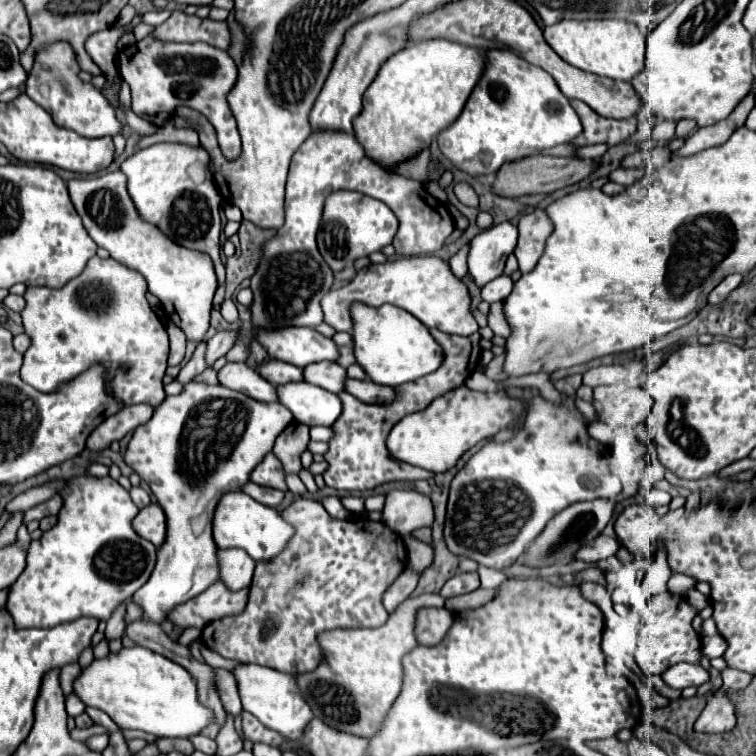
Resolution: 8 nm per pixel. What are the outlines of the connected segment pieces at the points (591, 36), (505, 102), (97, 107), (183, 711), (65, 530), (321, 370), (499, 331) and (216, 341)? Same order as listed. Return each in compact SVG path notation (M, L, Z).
M561 20L543 30L547 44L571 66L597 76L629 82L645 62L645 36L637 24L625 20Z
M501 50L487 52L487 60L489 60L489 68L485 68L481 82L471 92L459 118L437 134L439 150L447 160L451 160L455 168L459 168L469 176L497 174L499 168L507 162L535 156L557 144L571 142L583 132L583 124L577 112L573 112L573 106L569 104L569 100L557 88L557 84L553 84L553 78L543 68L537 68L527 60L513 56L513 52L501 52Z
M53 42L35 54L33 68L25 82L27 96L49 110L57 126L77 130L87 138L101 138L101 136L117 136L123 134L123 122L117 118L113 104L105 98L105 94L95 88L91 82L83 82L79 78L79 62L73 46L67 42Z
M143 646L123 648L119 654L109 654L103 660L93 660L93 664L85 668L75 680L73 690L87 706L95 706L107 712L121 730L143 730L157 738L193 738L215 722L213 710L199 702L193 676L183 666Z
M77 476L67 482L61 496L63 508L59 510L57 524L51 530L43 532L39 540L33 540L33 548L29 550L29 564L9 590L7 606L13 612L17 628L55 628L83 616L109 620L111 614L149 580L155 568L157 548L133 530L131 522L137 516L139 508L133 504L129 492L117 480L109 476Z
M311 364L309 368L303 368L305 372L305 382L321 386L333 394L345 392L345 382L347 382L347 370L341 368L339 364Z
M501 302L493 304L491 312L487 314L487 320L489 320L489 328L491 328L497 336L503 336L503 338L509 336L509 324L505 324L505 316L501 316Z
M231 330L217 332L211 340L207 340L207 350L205 350L207 366L213 366L217 358L225 356L229 352L229 348L233 346L233 340L235 340L235 334Z

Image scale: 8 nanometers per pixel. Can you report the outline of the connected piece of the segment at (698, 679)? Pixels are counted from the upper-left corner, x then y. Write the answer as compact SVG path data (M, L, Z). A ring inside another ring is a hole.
M681 662L681 664L675 664L671 668L667 668L663 674L661 674L663 682L671 688L677 688L677 690L683 690L687 686L701 686L703 682L709 680L709 674L703 666L699 664L689 664L689 662Z

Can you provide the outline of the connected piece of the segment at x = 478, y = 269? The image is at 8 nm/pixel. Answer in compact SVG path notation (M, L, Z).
M503 222L483 230L471 240L467 264L479 288L503 274L505 260L517 246L517 234L519 230L515 224Z

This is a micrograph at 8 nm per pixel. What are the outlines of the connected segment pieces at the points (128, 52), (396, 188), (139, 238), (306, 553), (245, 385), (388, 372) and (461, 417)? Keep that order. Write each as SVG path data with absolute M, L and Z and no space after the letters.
M147 36L141 42L123 48L117 62L121 78L131 86L131 108L137 116L145 116L153 124L165 126L179 106L189 106L213 124L223 156L227 160L239 158L241 138L227 102L227 94L233 90L239 70L225 50L209 44L157 44L157 40Z
M309 136L293 156L287 196L285 224L275 238L263 244L263 256L251 276L253 330L279 330L287 326L319 326L323 322L321 296L333 286L333 272L317 250L317 230L321 224L323 204L335 190L355 190L385 202L399 220L399 230L393 240L397 254L421 256L443 248L449 234L455 230L453 216L447 206L429 196L417 180L383 170L365 154L365 148L355 136Z
M121 170L99 174L99 176L89 176L89 178L75 178L75 180L69 180L67 186L69 186L71 202L77 210L77 214L81 216L83 226L89 232L89 236L93 238L93 242L99 248L105 248L111 254L111 258L117 258L121 264L125 264L145 276L145 280L149 284L149 292L153 296L161 298L159 302L163 304L165 314L171 314L167 318L185 332L187 342L203 342L203 338L209 330L209 312L211 312L213 294L217 290L217 276L215 276L211 258L205 256L203 252L193 252L193 250L181 248L179 244L173 244L167 236L161 236L161 232L157 232L151 224L145 224L137 216L137 210L133 208L133 202L129 200L129 194L125 188L125 174Z
M311 498L295 500L281 516L295 528L289 548L273 560L273 564L257 564L249 586L249 600L241 614L225 616L203 628L201 640L223 658L233 658L247 664L261 664L281 672L313 672L323 660L319 634L333 628L373 628L387 620L381 604L383 590L397 578L397 572L407 564L407 550L403 540L389 532L381 522L373 520L335 520L327 514L321 502Z
M227 362L221 370L219 370L219 382L229 388L229 390L237 390L253 400L261 400L261 402L279 402L277 396L277 388L273 384L269 384L259 372L253 372L253 368L245 368L243 362Z
M353 304L353 320L353 346L357 364L377 384L401 386L435 372L443 364L443 348L429 334L425 324L397 306L383 304L381 308L369 308L363 304Z
M465 386L439 396L425 410L399 420L387 436L387 450L395 460L421 466L429 472L445 472L477 442L497 434L521 414L523 402L509 398L505 392L473 392Z

